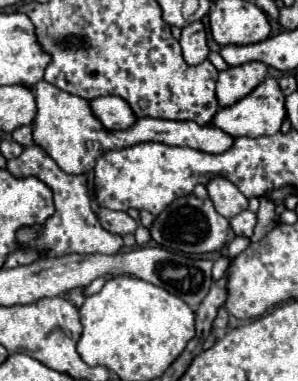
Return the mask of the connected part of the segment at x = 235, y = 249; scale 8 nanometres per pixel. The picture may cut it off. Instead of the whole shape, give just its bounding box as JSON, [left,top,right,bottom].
[224,237,250,259]

